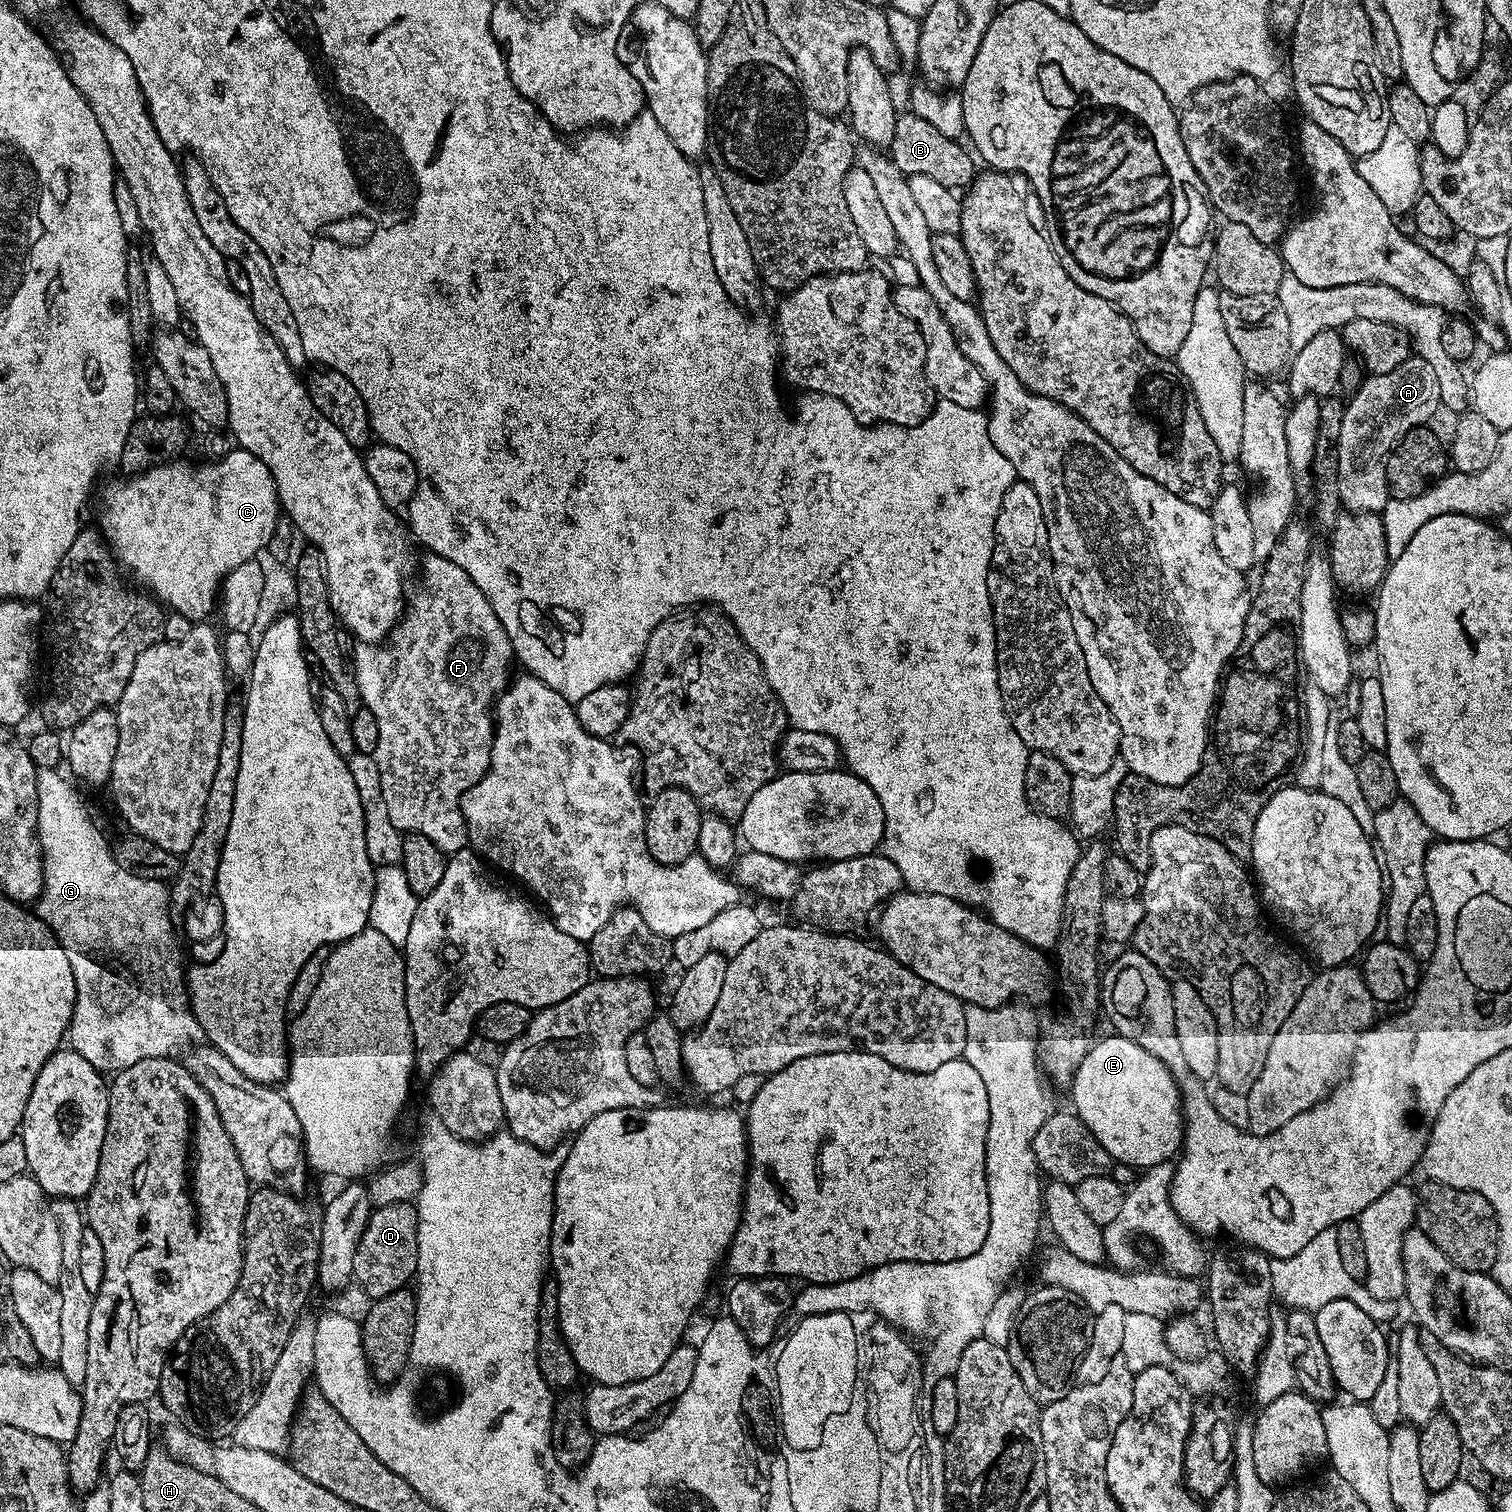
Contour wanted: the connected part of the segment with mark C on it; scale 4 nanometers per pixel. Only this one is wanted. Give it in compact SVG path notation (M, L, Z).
M233 447L229 456L224 456L221 460L215 462L204 462L208 464L202 465L201 468L192 469L190 465L180 463L159 464L157 468L152 468L149 472L142 472L133 475L131 478L124 479L128 481L116 480L113 484L106 485L104 488L104 509L100 512L98 528L108 547L111 548L112 555L116 557L117 565L129 577L132 575L141 584L141 586L139 585L141 589L149 588L149 590L144 590L151 593L161 605L167 606L171 611L182 614L186 618L193 620L193 622L204 622L209 619L208 615L211 614L212 607L215 604L217 607L218 593L221 591L224 577L232 569L242 566L242 562L257 559L261 555L259 552L263 553L267 549L270 538L274 534L274 526L277 520L281 519L282 509L280 499L276 496L276 483L270 474L270 470L266 470L266 466L262 461L254 458L254 454L250 454L242 447Z

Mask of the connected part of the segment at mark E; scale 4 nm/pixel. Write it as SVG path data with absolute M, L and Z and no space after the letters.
M1109 1034L1105 1040L1097 1039L1088 1049L1082 1066L1074 1074L1070 1085L1072 1104L1077 1118L1098 1138L1102 1150L1113 1161L1128 1163L1130 1167L1143 1170L1158 1166L1158 1162L1172 1160L1181 1151L1184 1142L1184 1112L1180 1108L1180 1091L1176 1079L1142 1046L1130 1042L1130 1038Z

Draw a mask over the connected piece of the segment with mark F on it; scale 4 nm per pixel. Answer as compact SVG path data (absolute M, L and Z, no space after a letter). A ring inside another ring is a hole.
M428 554L425 557L425 560L421 564L419 561L418 564L421 584L413 592L411 589L400 622L393 628L392 635L384 643L357 643L355 645L356 652L354 648L354 667L363 707L368 708L370 714L374 714L374 718L378 718L378 746L374 755L378 762L378 774L382 774L382 798L386 801L386 810L390 813L390 822L394 822L394 826L399 832L405 834L412 832L430 838L430 842L434 842L434 846L438 846L438 850L442 850L445 854L451 854L459 852L461 848L468 844L468 831L464 825L460 799L466 794L466 790L470 790L470 786L474 786L484 777L490 766L490 750L492 749L492 734L494 731L492 711L496 697L510 683L508 671L511 670L512 664L514 665L514 653L512 643L502 626L502 622L498 622L498 614L494 614L494 606L490 606L486 594L482 594L482 590L478 590L478 586L474 586L470 574L466 574L466 570L462 570L462 566L458 566L441 556Z

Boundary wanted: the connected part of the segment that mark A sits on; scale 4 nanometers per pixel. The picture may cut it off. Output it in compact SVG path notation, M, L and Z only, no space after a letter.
M1412 354L1408 360L1391 370L1390 374L1369 375L1361 379L1356 392L1344 405L1342 429L1338 438L1338 490L1341 505L1349 512L1383 513L1389 500L1387 492L1386 466L1388 455L1396 445L1409 434L1410 430L1429 423L1440 404L1440 387L1438 374L1434 374L1434 366L1422 357Z

